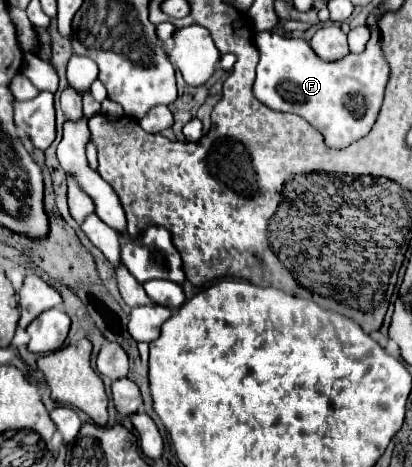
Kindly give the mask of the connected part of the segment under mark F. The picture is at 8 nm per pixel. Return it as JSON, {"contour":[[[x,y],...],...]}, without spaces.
{"contour":[[[378,27],[372,29],[370,41],[362,53],[348,53],[338,61],[316,59],[310,43],[300,37],[286,37],[278,31],[264,31],[256,35],[260,51],[258,77],[254,95],[274,111],[296,113],[312,123],[324,137],[324,143],[334,149],[344,149],[360,137],[368,135],[388,81],[388,61],[380,45]]]}

